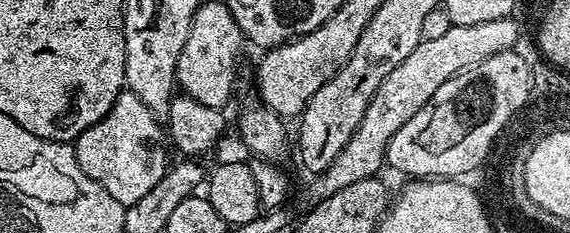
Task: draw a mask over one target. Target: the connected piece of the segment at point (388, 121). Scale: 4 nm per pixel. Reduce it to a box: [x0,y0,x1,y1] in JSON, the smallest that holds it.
[300,18,520,209]

